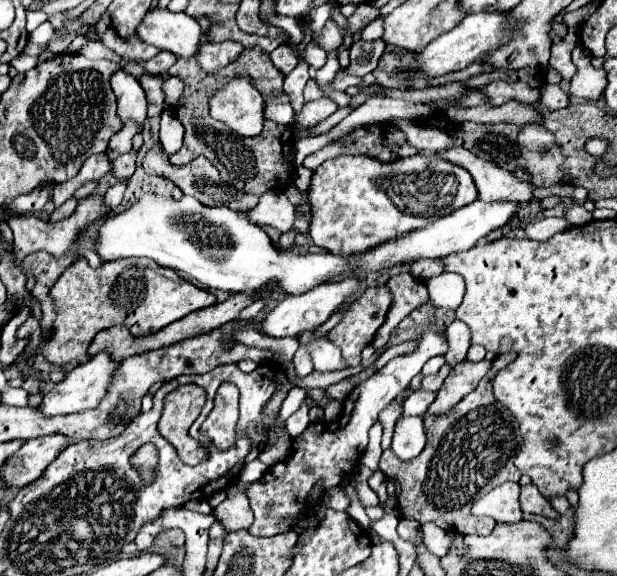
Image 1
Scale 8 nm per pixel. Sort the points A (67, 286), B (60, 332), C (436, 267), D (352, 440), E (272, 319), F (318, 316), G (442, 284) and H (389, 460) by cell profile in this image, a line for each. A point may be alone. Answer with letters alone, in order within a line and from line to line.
A B
C
D
E F
G
H

